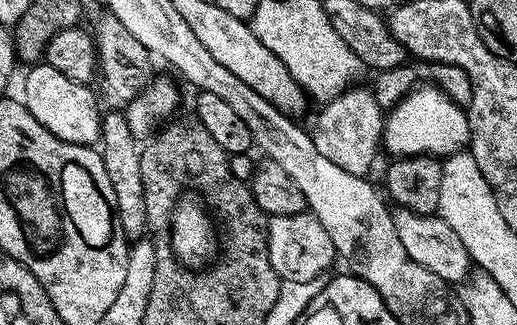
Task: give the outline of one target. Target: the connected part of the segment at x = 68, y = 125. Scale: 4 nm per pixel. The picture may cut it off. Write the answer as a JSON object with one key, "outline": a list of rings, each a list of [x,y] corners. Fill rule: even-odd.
{"outline":[[[44,61],[30,66],[29,73],[25,77],[23,83],[23,102],[31,115],[49,129],[57,138],[69,142],[71,144],[94,146],[100,142],[101,137],[101,119],[103,116],[102,110],[99,111],[97,99],[92,88],[89,85],[79,84],[75,80],[68,79],[67,76],[56,71],[55,67],[51,67]]]}

